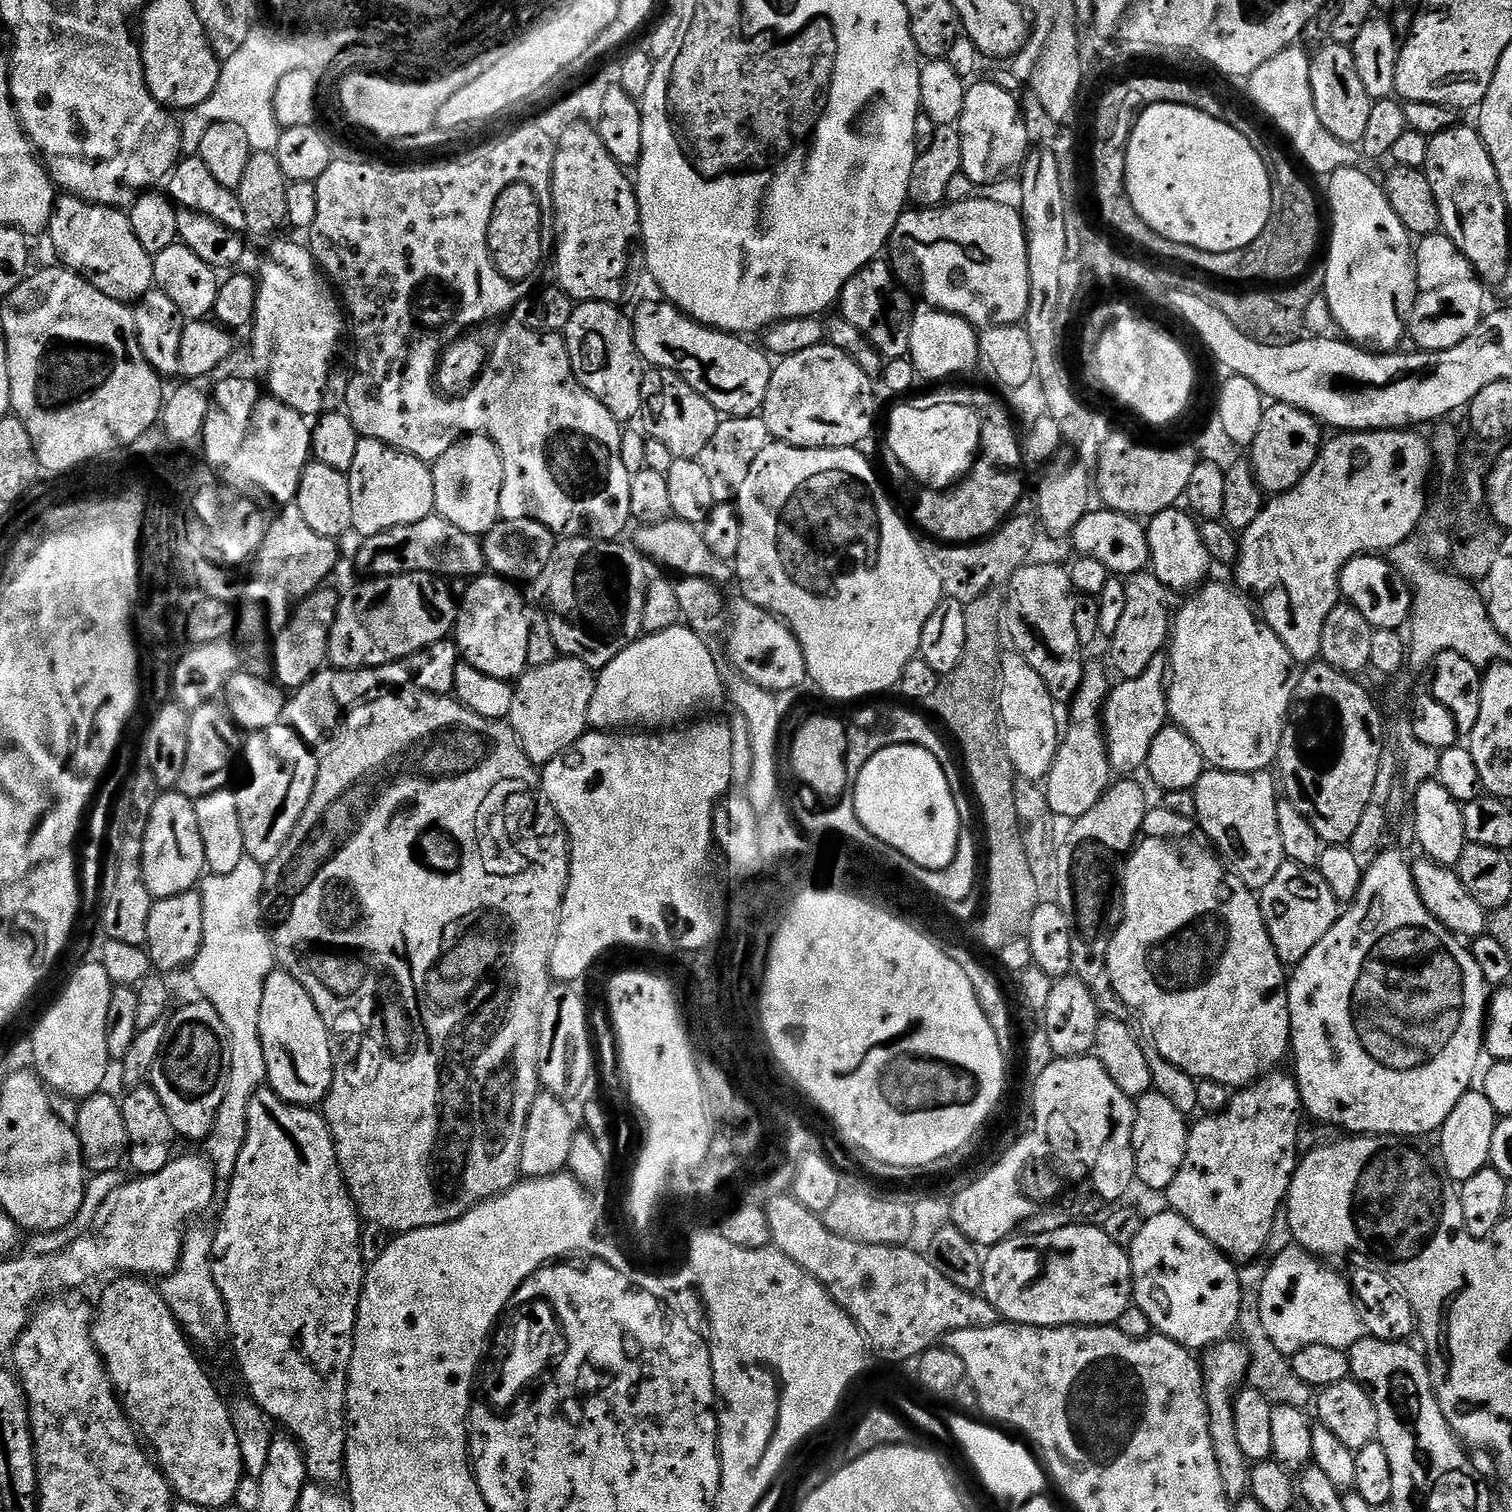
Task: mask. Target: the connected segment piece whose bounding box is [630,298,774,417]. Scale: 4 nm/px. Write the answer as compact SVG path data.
M663 298L656 300L644 300L636 308L636 313L631 313L632 333L634 334L634 346L638 350L641 360L645 365L653 368L665 368L674 374L678 374L710 406L714 406L725 417L729 416L755 416L763 409L766 390L770 390L770 378L774 367L769 353L763 347L755 348L752 344L747 344L745 337L731 332L719 332L716 328L708 328L704 324L699 324L697 320L692 320L680 311L674 304L669 304Z

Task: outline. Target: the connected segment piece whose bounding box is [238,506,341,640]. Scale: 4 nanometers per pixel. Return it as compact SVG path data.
M288 506L279 514L281 516L273 519L265 531L260 551L251 565L252 581L246 584L244 609L238 612L239 635L248 640L258 639L267 628L272 634L283 631L292 617L294 602L302 601L315 592L327 581L324 579L335 570L336 564L341 563L337 541L314 534L306 518L302 518L302 510Z

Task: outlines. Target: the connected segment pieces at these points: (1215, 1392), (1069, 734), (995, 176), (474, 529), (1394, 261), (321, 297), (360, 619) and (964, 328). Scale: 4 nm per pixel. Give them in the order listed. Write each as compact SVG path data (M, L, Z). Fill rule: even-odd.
M1229 1338L1213 1344L1202 1356L1204 1373L1204 1397L1208 1403L1210 1438L1214 1446L1214 1458L1218 1458L1218 1474L1222 1478L1222 1490L1226 1490L1229 1501L1244 1499L1248 1492L1250 1462L1242 1454L1238 1434L1234 1430L1234 1400L1238 1389L1247 1381L1250 1354L1239 1339Z
M1089 661L1084 668L1082 682L1079 684L1079 690L1076 691L1075 698L1070 702L1070 716L1068 718L1068 724L1066 720L1066 727L1061 737L1059 750L1056 751L1055 760L1052 763L1051 770L1048 772L1048 775L1044 780L1044 791L1046 794L1046 798L1048 800L1048 804L1052 810L1052 812L1056 815L1057 819L1064 820L1073 820L1078 817L1082 817L1082 815L1086 814L1087 811L1091 809L1098 802L1098 799L1101 798L1102 794L1108 788L1109 784L1112 782L1112 771L1109 766L1109 756L1108 756L1108 748L1105 746L1104 740L1104 732L1103 732L1103 708L1105 702L1108 700L1108 695L1112 689L1112 682L1109 682L1108 676L1105 670L1098 664Z
M994 82L988 84L976 84L964 93L964 105L958 125L962 138L962 171L966 178L970 178L973 185L996 184L1003 176L1008 176L1017 171L1023 165L1030 151L1030 141L1024 115L1020 112L1020 102L1015 95L1002 90Z
M473 434L457 440L450 450L431 465L434 478L435 515L441 516L450 526L477 538L483 538L493 526L499 524L502 502L502 454L486 434Z
M1359 167L1339 168L1326 180L1328 204L1332 207L1332 241L1328 244L1328 261L1322 271L1322 300L1328 303L1329 314L1351 343L1387 354L1399 349L1400 339L1406 336L1406 321L1416 292L1414 240L1391 208L1383 187L1360 171Z
M273 239L268 257L260 264L256 309L252 315L252 356L264 371L262 384L270 395L307 418L319 418L341 407L348 388L346 372L340 369L340 343L346 340L346 312L342 301L327 276L320 271L311 251L303 243Z
M407 572L404 576L368 578L360 583L364 584L358 585L349 596L341 599L334 618L334 630L330 630L328 664L333 669L381 668L383 664L404 660L431 644L449 639L455 629L458 604L443 579L426 572Z
M917 311L912 317L908 356L917 373L928 380L948 380L960 376L980 364L980 341L977 329L953 312Z

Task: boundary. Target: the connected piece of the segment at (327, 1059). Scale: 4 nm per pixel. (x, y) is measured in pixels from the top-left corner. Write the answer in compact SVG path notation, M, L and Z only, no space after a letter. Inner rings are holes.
M273 970L266 977L258 1030L262 1038L262 1054L266 1054L267 1087L278 1093L287 1104L319 1105L332 1090L334 1040L322 1014L318 1014L318 1006L314 1006L310 994L306 994L302 982L289 972Z

